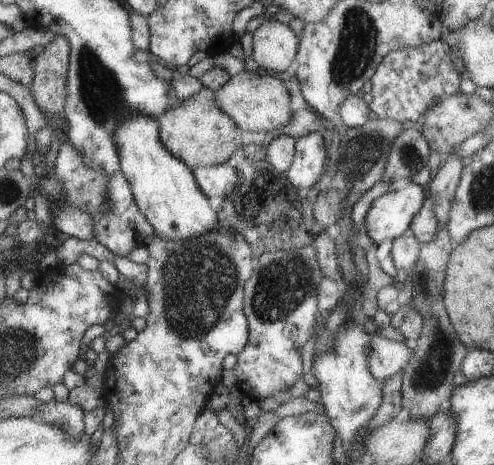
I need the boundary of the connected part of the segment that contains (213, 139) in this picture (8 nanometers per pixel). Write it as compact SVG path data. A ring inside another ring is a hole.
M203 87L194 96L165 111L158 120L165 148L192 169L221 165L240 152L243 146L239 137L235 139L240 132L237 122L217 106L215 91L208 87Z

